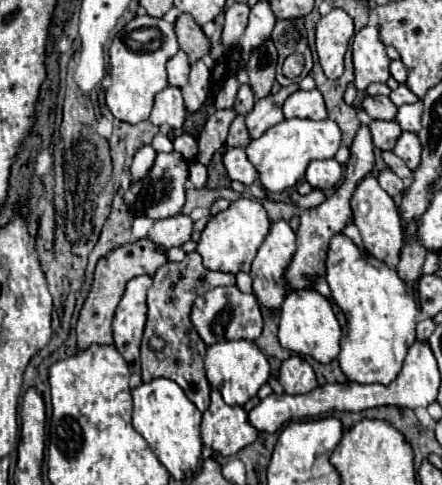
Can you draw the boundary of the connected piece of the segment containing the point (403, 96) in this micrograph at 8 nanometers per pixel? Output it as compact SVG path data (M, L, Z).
M399 85L395 91L391 91L389 99L391 99L397 107L399 107L399 105L405 105L405 103L415 103L415 101L419 101L419 99L409 91L407 85Z

